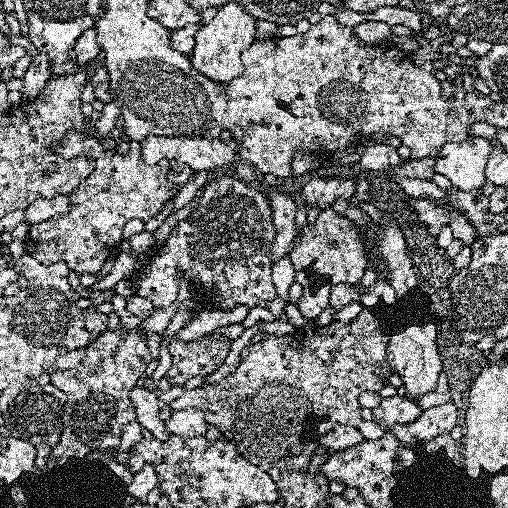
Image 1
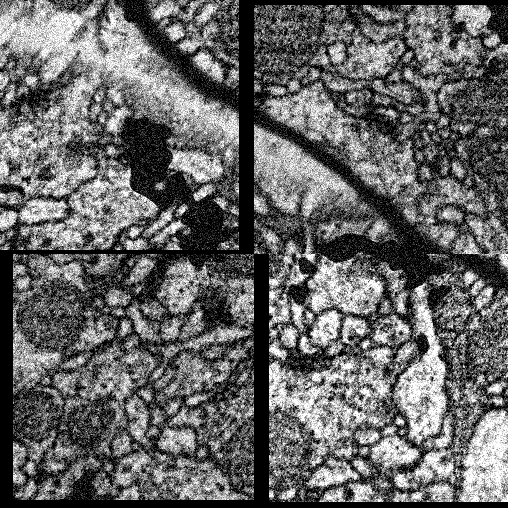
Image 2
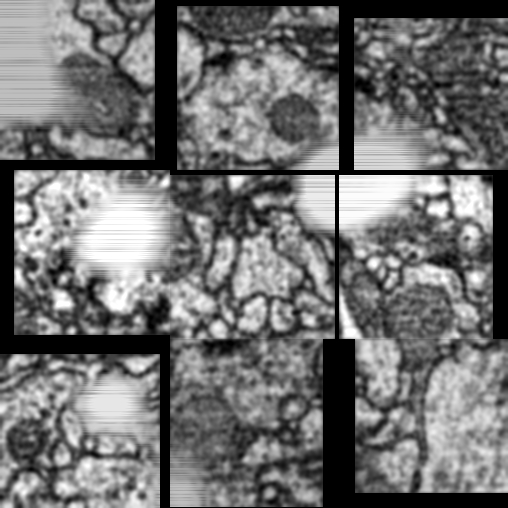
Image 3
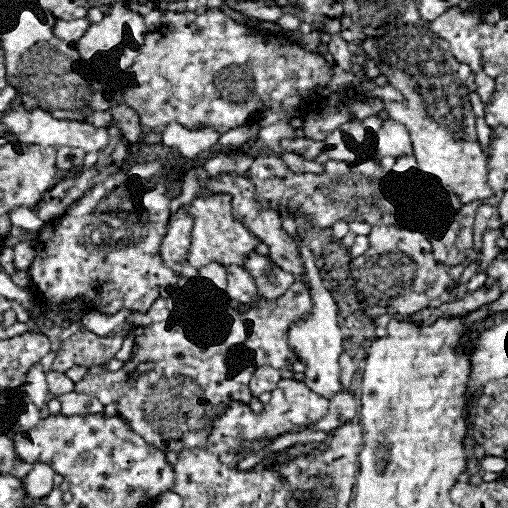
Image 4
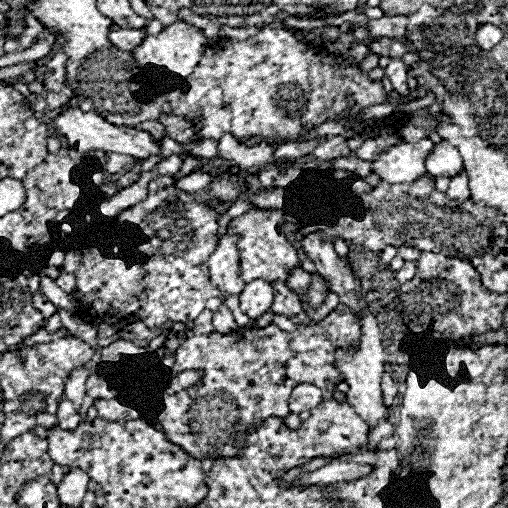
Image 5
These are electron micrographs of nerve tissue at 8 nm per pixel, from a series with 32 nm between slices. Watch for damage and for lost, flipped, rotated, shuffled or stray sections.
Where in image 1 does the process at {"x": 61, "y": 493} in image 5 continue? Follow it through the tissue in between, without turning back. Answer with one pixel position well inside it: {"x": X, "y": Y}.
{"x": 144, "y": 481}

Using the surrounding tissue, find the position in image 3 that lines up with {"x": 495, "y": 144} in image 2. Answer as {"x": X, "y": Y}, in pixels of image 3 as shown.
{"x": 474, "y": 90}

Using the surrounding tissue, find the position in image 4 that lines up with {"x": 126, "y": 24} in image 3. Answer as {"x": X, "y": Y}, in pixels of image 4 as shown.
{"x": 88, "y": 10}

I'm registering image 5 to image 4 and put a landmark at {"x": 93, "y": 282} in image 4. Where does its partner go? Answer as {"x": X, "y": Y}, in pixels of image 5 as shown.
{"x": 139, "y": 291}

